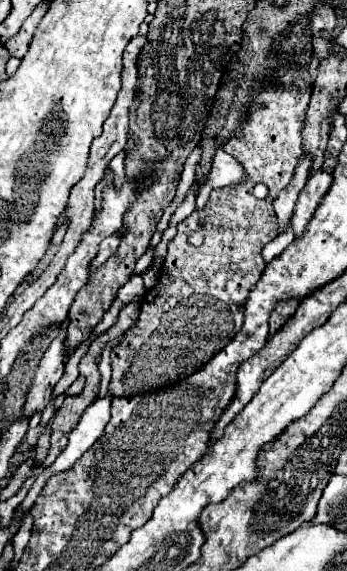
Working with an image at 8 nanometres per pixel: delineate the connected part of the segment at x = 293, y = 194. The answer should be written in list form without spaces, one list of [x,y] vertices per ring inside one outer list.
[[[300,159],[292,183],[284,191],[280,191],[280,195],[272,203],[276,217],[278,217],[278,233],[284,233],[290,223],[290,215],[294,213],[294,205],[298,201],[298,195],[300,195],[302,187],[306,185],[308,169],[310,169],[310,159]]]

